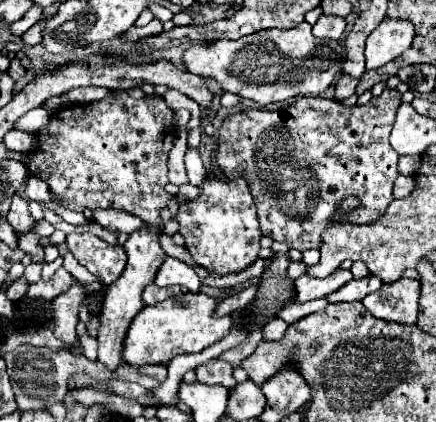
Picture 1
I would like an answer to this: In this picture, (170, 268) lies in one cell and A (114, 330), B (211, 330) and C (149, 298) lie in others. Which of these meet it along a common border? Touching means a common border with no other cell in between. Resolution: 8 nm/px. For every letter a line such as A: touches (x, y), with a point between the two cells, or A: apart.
A: touches (158, 268)
B: touches (193, 291)
C: touches (170, 286)

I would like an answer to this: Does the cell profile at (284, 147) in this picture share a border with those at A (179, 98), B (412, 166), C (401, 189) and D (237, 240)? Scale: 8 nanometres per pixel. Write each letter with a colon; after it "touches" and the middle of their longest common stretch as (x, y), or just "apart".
A: apart
B: touches (397, 166)
C: touches (392, 187)
D: touches (252, 199)

